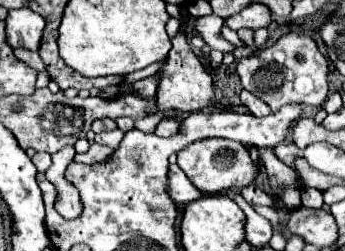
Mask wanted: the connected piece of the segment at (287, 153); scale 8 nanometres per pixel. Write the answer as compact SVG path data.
M278 144L278 146L274 148L274 152L276 152L276 156L278 156L282 162L286 162L288 166L294 166L294 158L296 158L298 154L302 154L298 148L294 148L294 144Z

